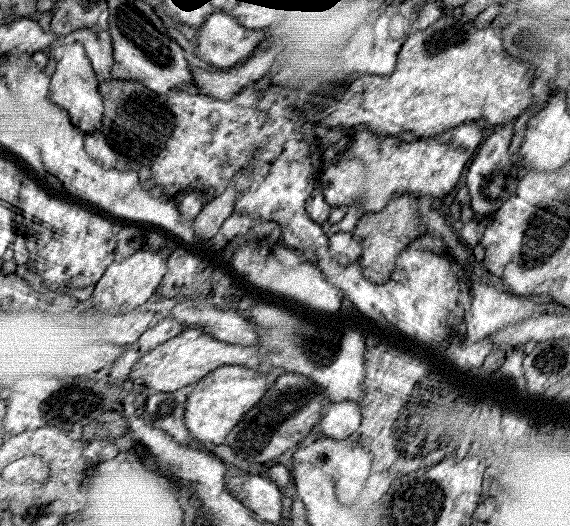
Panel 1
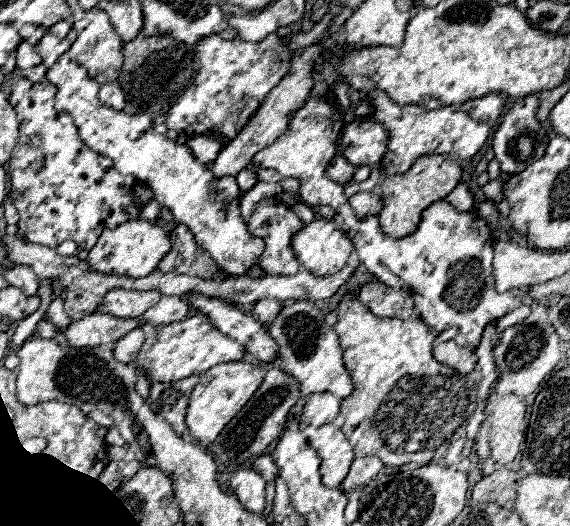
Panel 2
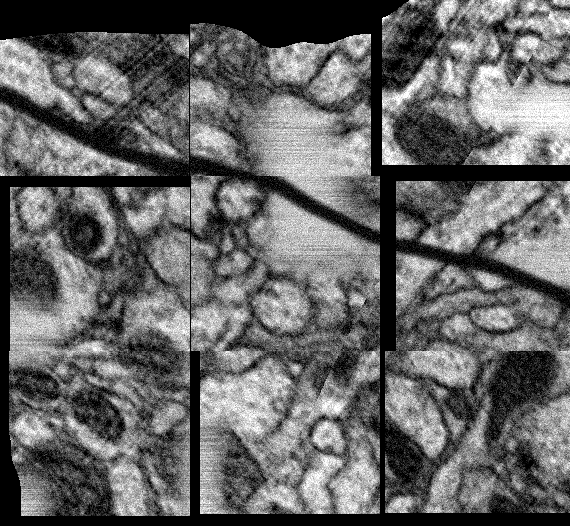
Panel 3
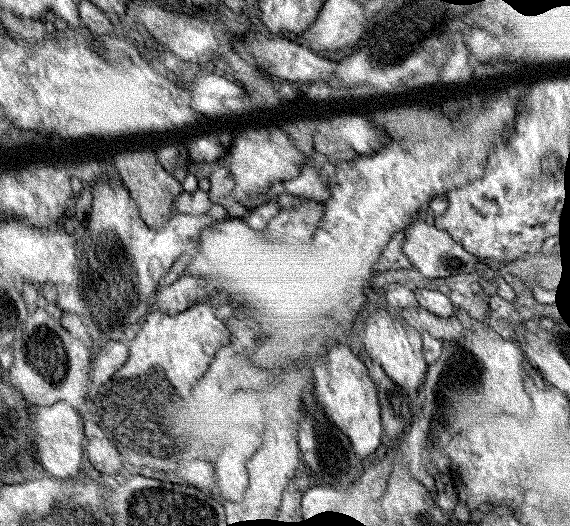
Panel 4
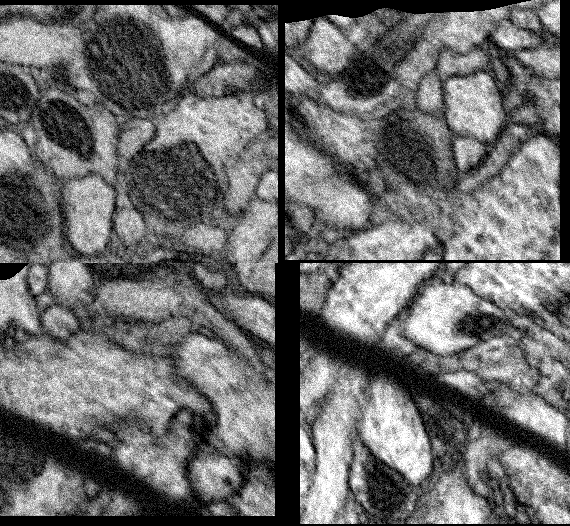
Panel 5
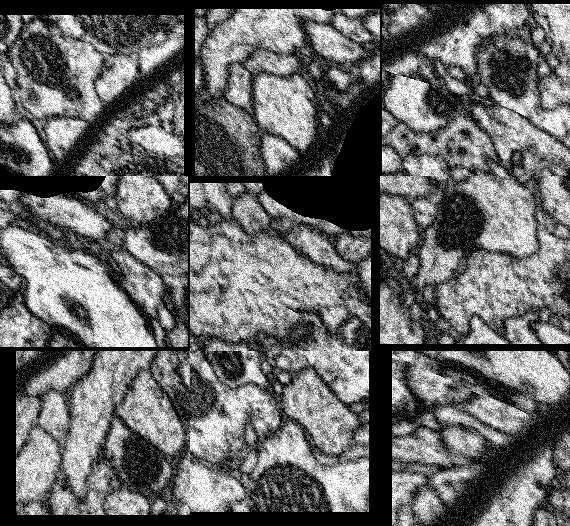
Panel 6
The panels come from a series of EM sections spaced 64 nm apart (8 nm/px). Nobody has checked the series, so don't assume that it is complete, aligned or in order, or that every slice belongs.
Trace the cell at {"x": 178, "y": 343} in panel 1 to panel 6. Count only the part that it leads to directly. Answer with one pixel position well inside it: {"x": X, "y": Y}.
{"x": 390, "y": 221}

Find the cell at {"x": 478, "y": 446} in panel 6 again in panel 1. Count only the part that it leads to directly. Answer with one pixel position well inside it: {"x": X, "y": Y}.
{"x": 315, "y": 205}

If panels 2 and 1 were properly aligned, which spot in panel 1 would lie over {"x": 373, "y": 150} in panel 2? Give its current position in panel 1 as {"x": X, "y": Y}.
{"x": 348, "y": 187}

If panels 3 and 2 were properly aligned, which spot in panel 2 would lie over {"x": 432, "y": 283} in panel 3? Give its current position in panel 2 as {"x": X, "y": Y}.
{"x": 204, "y": 262}

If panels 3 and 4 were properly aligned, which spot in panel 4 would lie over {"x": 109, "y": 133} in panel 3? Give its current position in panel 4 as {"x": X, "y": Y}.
{"x": 103, "y": 50}

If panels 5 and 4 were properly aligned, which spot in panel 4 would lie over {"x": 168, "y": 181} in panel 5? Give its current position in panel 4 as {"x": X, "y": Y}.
{"x": 139, "y": 410}

